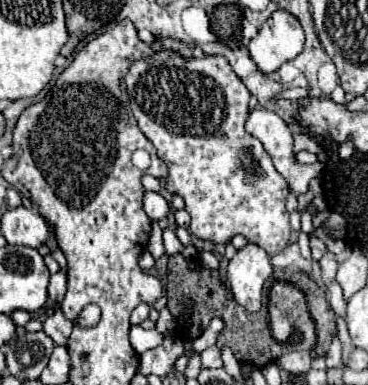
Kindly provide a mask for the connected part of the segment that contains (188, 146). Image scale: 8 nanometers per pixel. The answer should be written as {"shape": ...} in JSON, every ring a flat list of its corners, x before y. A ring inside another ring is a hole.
{"shape":[[159,50,155,52,153,56,145,58,145,60,139,60,135,62,127,74,125,74,125,84,127,84,127,92,129,92,129,108,131,108,131,114,135,116,141,132,151,140,151,144,157,148,157,156,167,162,167,168,169,168,169,174,165,178,165,190,169,194,177,194,185,200,185,210,189,212,191,216,191,224,189,224,189,232,201,240,209,240,213,244,229,244,233,240,233,236,241,234,245,236,247,240,259,244,263,250,267,250,269,256,275,256,279,254,287,244,289,244,289,236,291,236,291,226,289,226,289,212,285,208,285,198,287,198,287,182,285,178,275,170,269,154,265,152,263,144,259,140,255,140,253,136,249,136,245,132,245,120,249,116,249,108,247,108,247,102,249,102,249,90,245,88,245,84,237,78,237,74,231,70,229,62,225,56,219,56,219,54,205,54,203,58,183,58,181,54,173,52,173,50]]}

